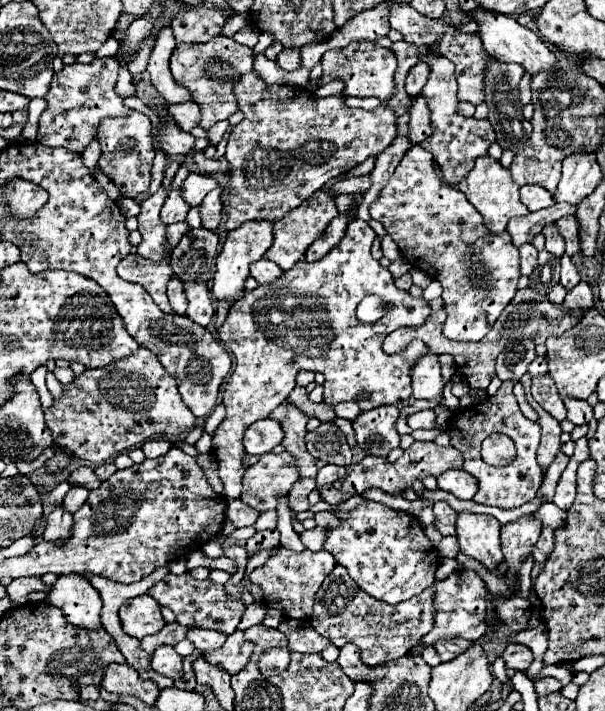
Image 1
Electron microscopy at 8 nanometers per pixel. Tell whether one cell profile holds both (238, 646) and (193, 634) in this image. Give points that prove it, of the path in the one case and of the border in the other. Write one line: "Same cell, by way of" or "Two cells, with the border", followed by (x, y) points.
Two cells, with the border (202, 653), (208, 652), (209, 650), (216, 650), (221, 648), (221, 646), (223, 646), (223, 644), (225, 644), (225, 642), (227, 641), (228, 635)

